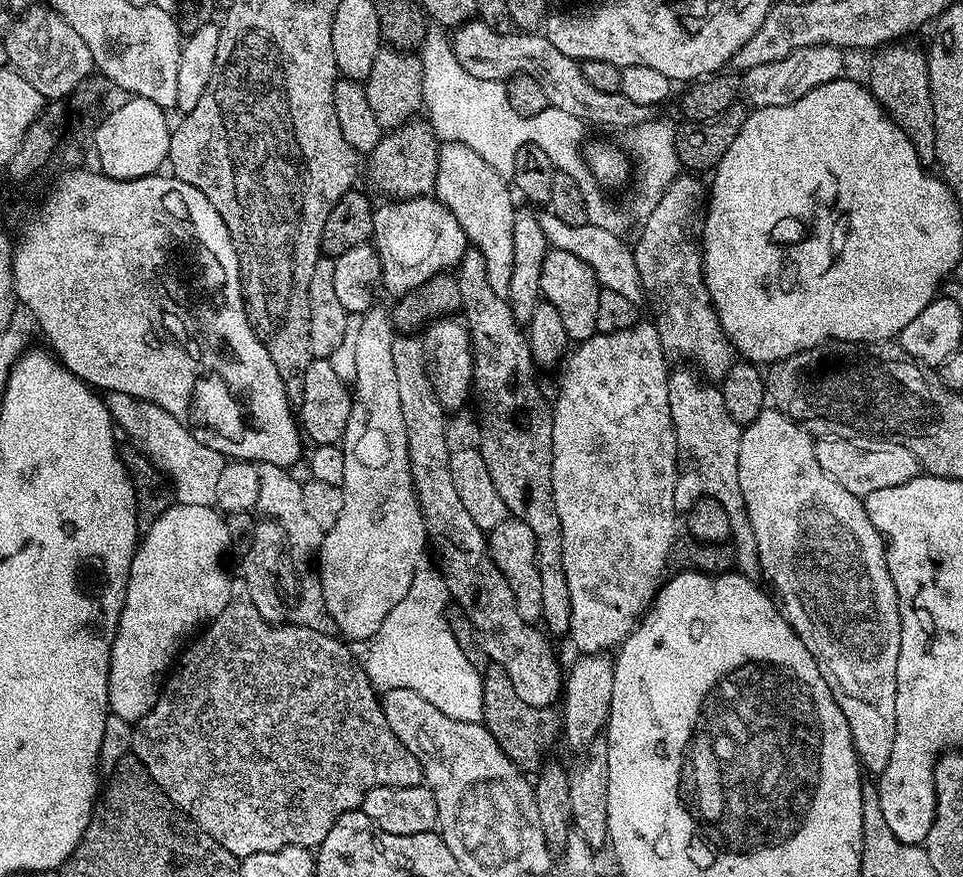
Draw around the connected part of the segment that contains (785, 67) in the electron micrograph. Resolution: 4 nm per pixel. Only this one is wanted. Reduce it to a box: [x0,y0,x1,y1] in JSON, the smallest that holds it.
[742,45,845,109]

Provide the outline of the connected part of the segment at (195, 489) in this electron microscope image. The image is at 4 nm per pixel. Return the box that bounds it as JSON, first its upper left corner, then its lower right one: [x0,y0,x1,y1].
[139,400,226,507]

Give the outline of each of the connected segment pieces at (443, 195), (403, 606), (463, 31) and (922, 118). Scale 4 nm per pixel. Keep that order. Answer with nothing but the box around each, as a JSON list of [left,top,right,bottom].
[[434,142,518,297],[366,562,484,723],[450,18,651,130],[866,42,936,167]]

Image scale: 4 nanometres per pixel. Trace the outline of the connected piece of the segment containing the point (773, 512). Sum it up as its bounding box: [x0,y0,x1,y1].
[738,407,900,774]

